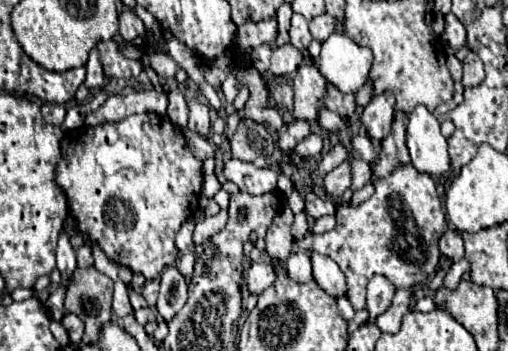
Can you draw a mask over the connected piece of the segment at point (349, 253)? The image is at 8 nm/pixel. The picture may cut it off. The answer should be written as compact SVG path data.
M403 165L389 177L375 183L375 193L357 207L339 207L335 229L313 235L309 232L296 244L309 251L329 255L345 273L346 296L355 311L366 307L366 286L377 273L387 277L397 289L409 289L435 275L439 265L437 241L447 229L443 203L437 197L435 181L419 173L413 165Z

